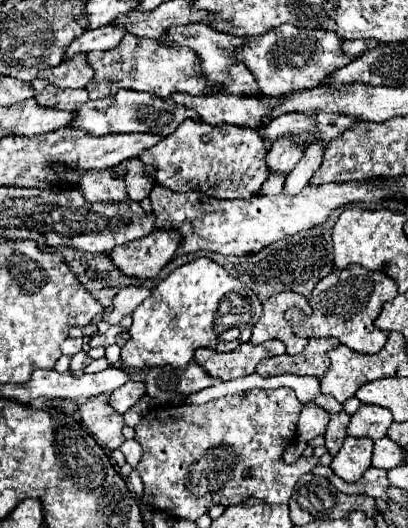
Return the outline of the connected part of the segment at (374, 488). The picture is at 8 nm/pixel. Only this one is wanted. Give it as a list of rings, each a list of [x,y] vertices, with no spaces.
[[[367,469],[367,473],[363,473],[363,477],[359,481],[355,481],[355,483],[347,483],[347,481],[339,479],[335,474],[329,477],[329,481],[331,481],[331,485],[335,489],[339,489],[339,493],[347,493],[347,495],[365,493],[365,495],[381,497],[381,499],[389,501],[387,495],[385,495],[385,489],[389,485],[385,469]]]

